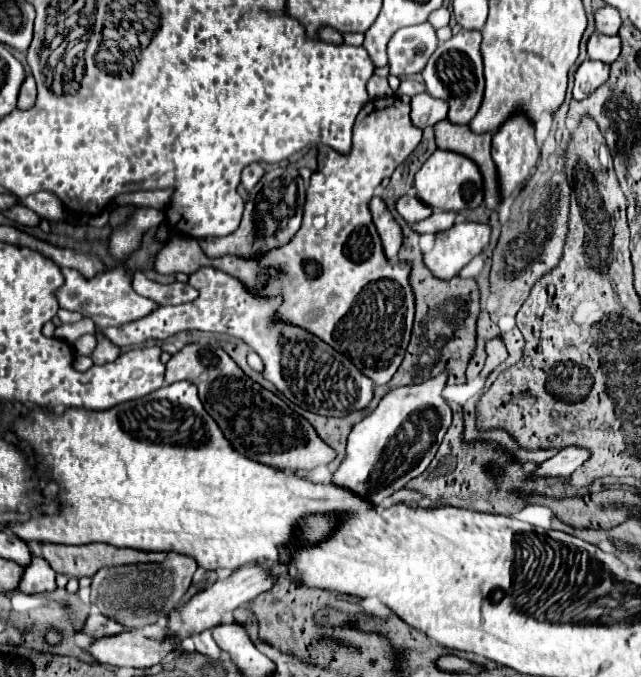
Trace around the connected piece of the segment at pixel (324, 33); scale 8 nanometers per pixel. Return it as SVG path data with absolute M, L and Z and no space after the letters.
M322 26L318 30L318 36L324 40L324 42L332 42L332 44L342 44L342 34L330 26Z

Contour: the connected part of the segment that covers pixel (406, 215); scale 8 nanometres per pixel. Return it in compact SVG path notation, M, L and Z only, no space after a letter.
M414 194L402 196L402 198L396 202L396 210L398 210L398 214L400 214L408 224L420 222L420 220L424 220L424 218L428 218L428 216L432 214L432 208L430 208L430 206L424 206Z

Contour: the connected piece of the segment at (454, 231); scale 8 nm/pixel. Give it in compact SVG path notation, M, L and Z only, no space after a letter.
M456 220L450 230L438 232L434 248L424 252L424 266L434 278L454 278L490 240L490 226L468 220Z

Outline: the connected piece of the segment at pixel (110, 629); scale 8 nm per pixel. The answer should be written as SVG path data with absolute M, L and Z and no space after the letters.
M92 610L90 618L86 620L86 626L84 626L84 634L92 636L92 638L102 638L102 636L114 636L114 634L120 634L124 630L122 624L106 618L102 612L98 610Z

